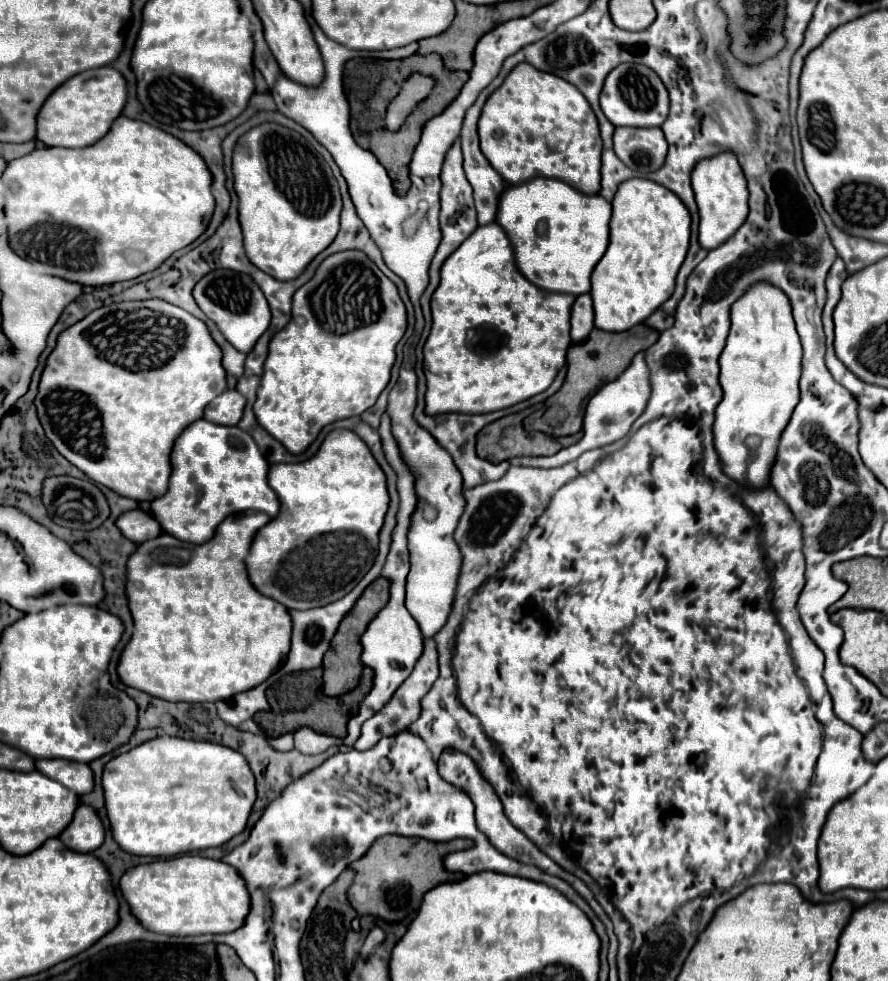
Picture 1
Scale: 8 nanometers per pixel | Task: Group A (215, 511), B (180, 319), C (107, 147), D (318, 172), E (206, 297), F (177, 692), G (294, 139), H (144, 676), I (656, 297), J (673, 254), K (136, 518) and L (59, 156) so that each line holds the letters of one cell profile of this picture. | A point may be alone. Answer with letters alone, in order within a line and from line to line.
A
B
C L
D G
E
F H
I J
K

